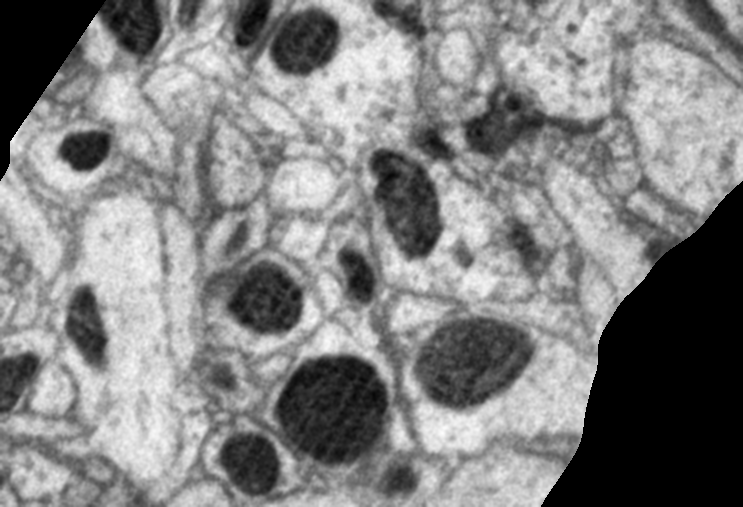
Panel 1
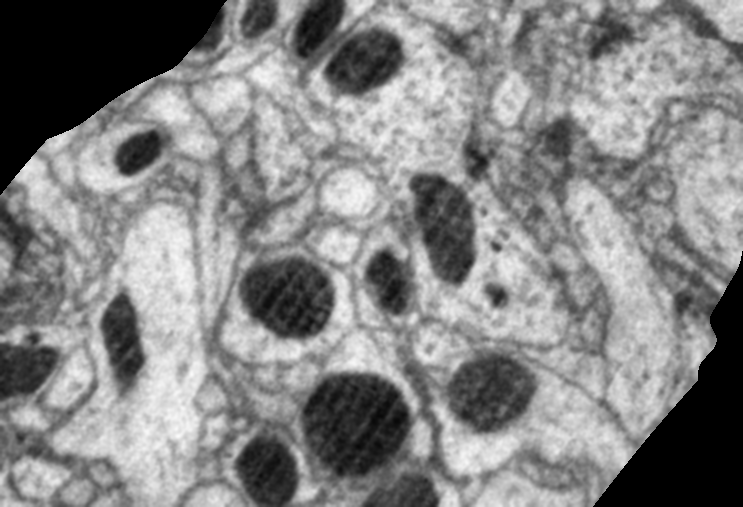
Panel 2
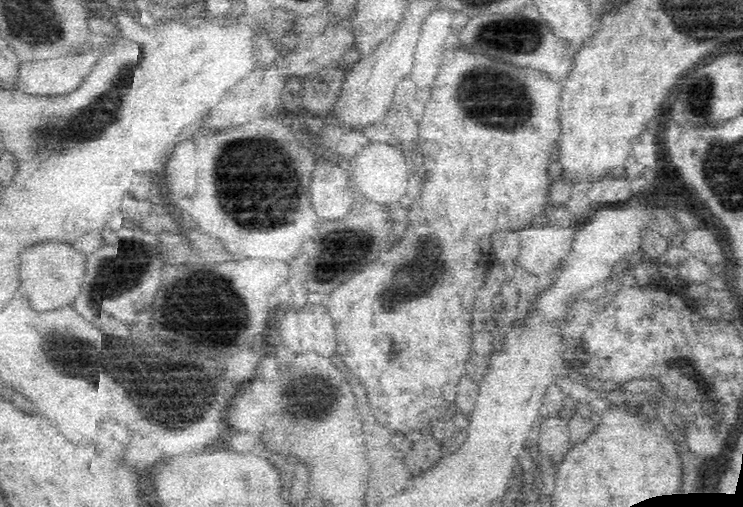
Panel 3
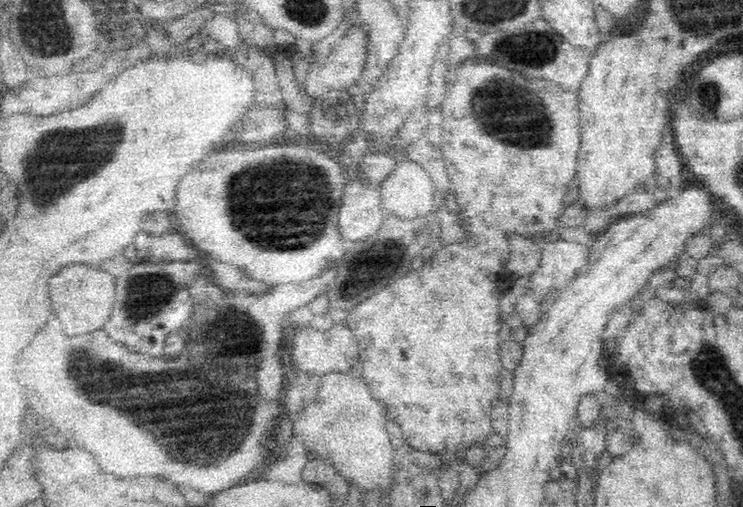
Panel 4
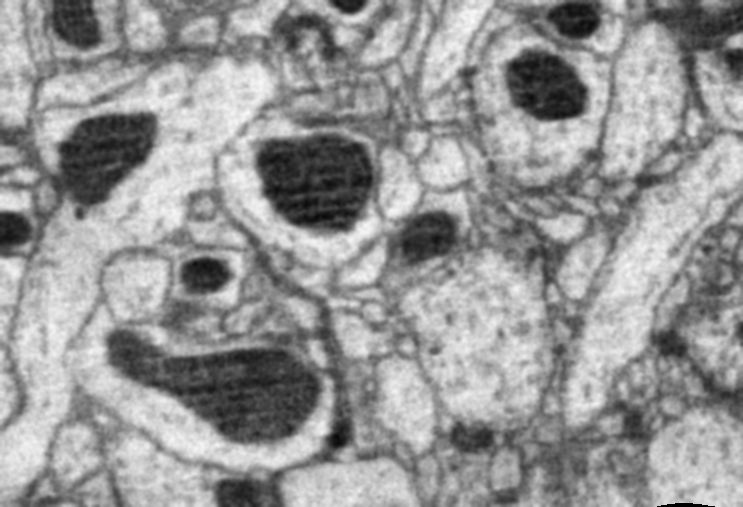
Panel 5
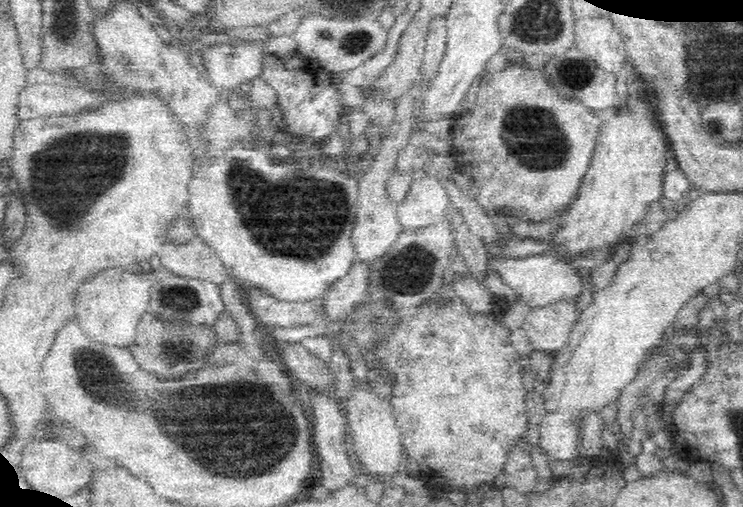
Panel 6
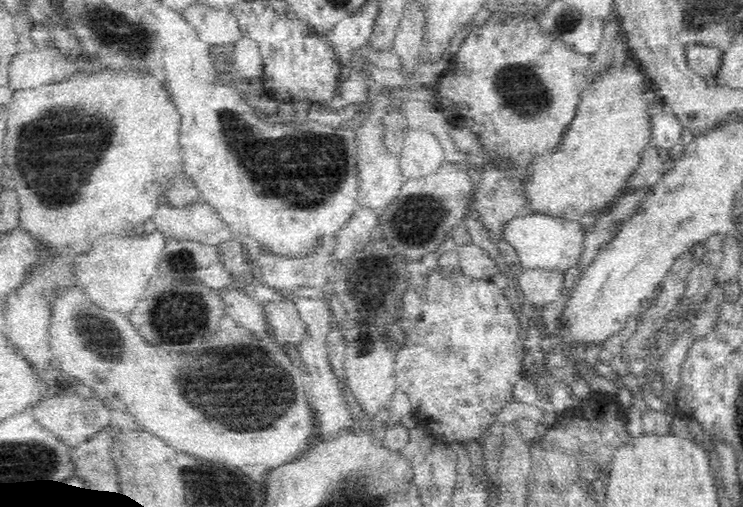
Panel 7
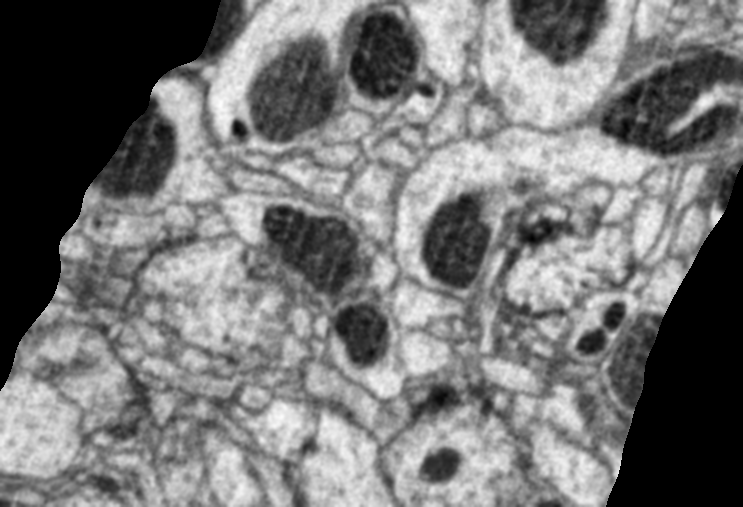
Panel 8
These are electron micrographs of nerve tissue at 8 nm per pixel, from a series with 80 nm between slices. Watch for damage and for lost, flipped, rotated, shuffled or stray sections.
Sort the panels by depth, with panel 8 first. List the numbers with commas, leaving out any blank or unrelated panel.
8, 7, 6, 5, 4, 3, 2, 1

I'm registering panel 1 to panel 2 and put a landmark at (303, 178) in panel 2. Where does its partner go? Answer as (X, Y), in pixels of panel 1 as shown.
(259, 168)

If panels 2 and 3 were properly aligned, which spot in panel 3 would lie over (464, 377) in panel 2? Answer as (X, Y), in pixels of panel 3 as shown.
(303, 371)

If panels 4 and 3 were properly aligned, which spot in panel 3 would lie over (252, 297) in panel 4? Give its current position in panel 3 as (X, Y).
(233, 273)

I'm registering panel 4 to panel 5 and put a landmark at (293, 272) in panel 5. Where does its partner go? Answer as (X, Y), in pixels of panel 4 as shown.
(250, 285)

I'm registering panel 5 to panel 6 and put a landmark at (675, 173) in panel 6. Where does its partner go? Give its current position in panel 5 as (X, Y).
(692, 110)

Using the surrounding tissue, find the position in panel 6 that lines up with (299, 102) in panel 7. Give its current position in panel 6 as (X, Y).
(310, 150)

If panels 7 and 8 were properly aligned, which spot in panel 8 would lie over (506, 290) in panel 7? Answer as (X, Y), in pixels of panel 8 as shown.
(266, 370)

